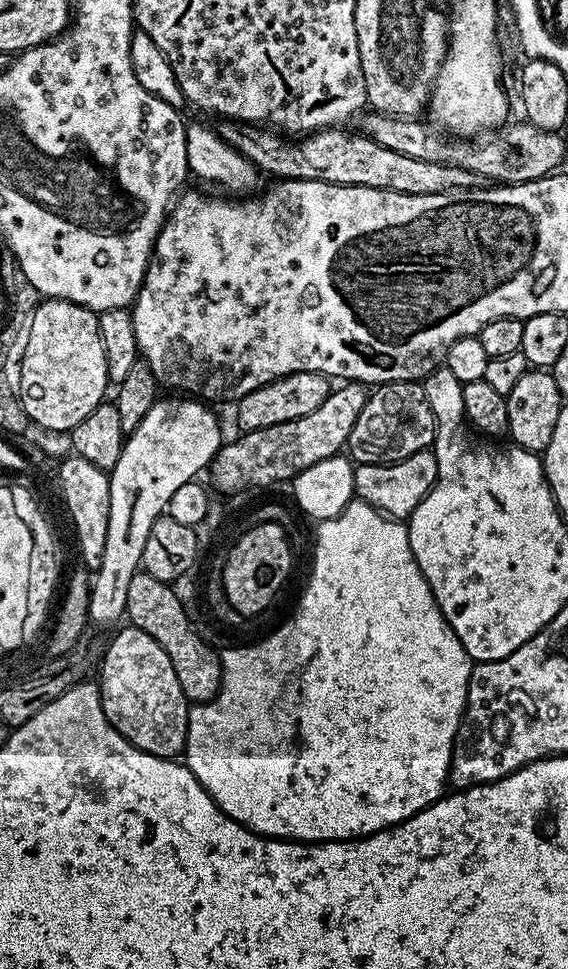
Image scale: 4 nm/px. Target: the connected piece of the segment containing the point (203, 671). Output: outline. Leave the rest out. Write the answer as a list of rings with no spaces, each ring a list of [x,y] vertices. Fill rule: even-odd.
[[[137,570],[130,578],[130,591],[126,593],[128,610],[126,620],[131,627],[142,630],[166,650],[174,674],[178,674],[178,686],[182,686],[184,696],[192,704],[205,704],[218,694],[222,682],[222,666],[217,649],[212,649],[196,633],[194,625],[188,621],[188,612],[180,601],[171,583],[154,578],[149,572]]]

